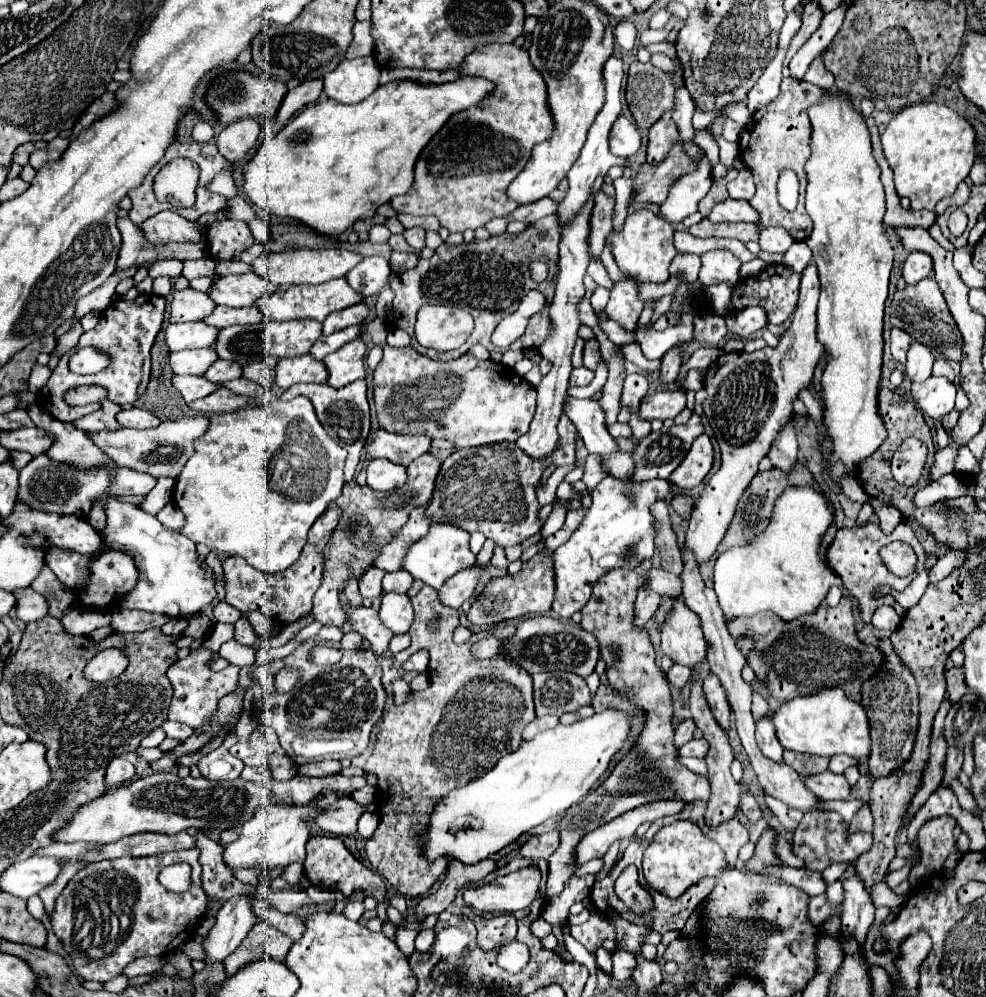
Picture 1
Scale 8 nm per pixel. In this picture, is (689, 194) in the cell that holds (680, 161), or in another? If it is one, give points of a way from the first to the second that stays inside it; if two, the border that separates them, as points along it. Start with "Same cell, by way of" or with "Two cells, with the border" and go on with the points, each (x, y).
Two cells, with the border (660, 206), (666, 201), (674, 182), (677, 182), (682, 176), (692, 173), (696, 169), (697, 159), (688, 156), (685, 149), (688, 144)

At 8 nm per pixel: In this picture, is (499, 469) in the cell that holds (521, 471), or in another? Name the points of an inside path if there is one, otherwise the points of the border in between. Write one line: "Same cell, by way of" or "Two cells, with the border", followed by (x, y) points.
Same cell, by way of (510, 469)

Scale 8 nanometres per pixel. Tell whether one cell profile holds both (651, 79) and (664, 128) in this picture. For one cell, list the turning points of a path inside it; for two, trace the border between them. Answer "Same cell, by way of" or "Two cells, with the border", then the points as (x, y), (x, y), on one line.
Two cells, with the border (649, 130), (654, 124), (656, 124), (656, 122), (658, 122), (658, 120), (660, 120), (660, 118), (663, 118), (663, 115), (665, 113), (671, 111)

